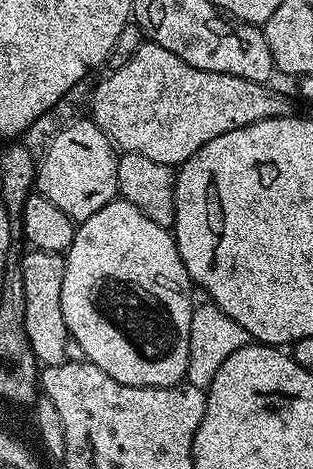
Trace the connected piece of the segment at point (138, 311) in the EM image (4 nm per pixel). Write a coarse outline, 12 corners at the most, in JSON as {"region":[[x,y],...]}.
{"region":[[117,197],[77,226],[62,317],[135,387],[187,373],[175,234]]}

